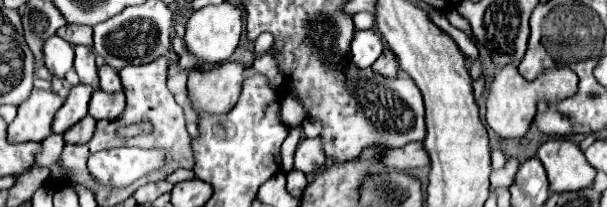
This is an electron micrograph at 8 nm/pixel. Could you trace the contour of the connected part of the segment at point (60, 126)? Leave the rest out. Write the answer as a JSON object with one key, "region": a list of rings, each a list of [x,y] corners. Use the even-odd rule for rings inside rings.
{"region":[[[78,84],[70,90],[64,106],[56,112],[52,134],[64,134],[68,128],[72,128],[78,120],[82,120],[88,114],[88,102],[92,96],[92,88],[86,84]]]}

